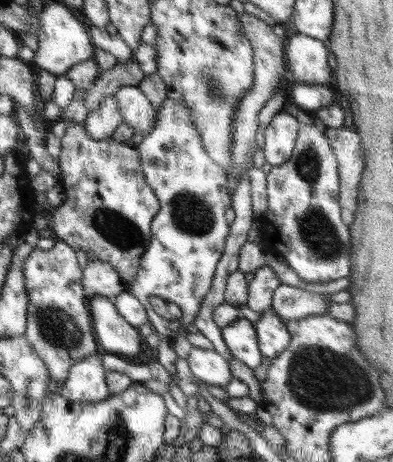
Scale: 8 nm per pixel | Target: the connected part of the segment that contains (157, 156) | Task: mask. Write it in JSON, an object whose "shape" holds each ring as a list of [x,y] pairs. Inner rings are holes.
{"shape":[[[167,97],[158,110],[153,130],[134,147],[140,156],[143,176],[158,198],[160,209],[153,217],[150,243],[141,256],[136,279],[125,284],[124,290],[141,301],[155,332],[170,340],[181,328],[192,329],[202,300],[211,288],[230,233],[225,210],[232,206],[232,198],[227,189],[227,170],[208,155],[187,106]],[[151,296],[177,304],[183,315],[178,320],[157,315],[149,303]]]}

